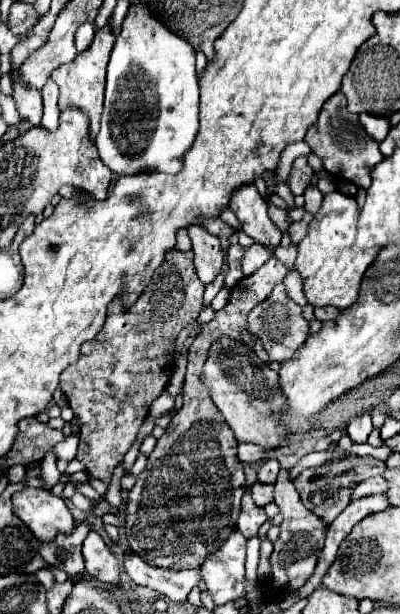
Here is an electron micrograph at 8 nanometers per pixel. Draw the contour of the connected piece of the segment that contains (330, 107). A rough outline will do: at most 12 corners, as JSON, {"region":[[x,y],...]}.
{"region":[[342,92],[304,142],[332,176],[368,190],[384,160]]}

